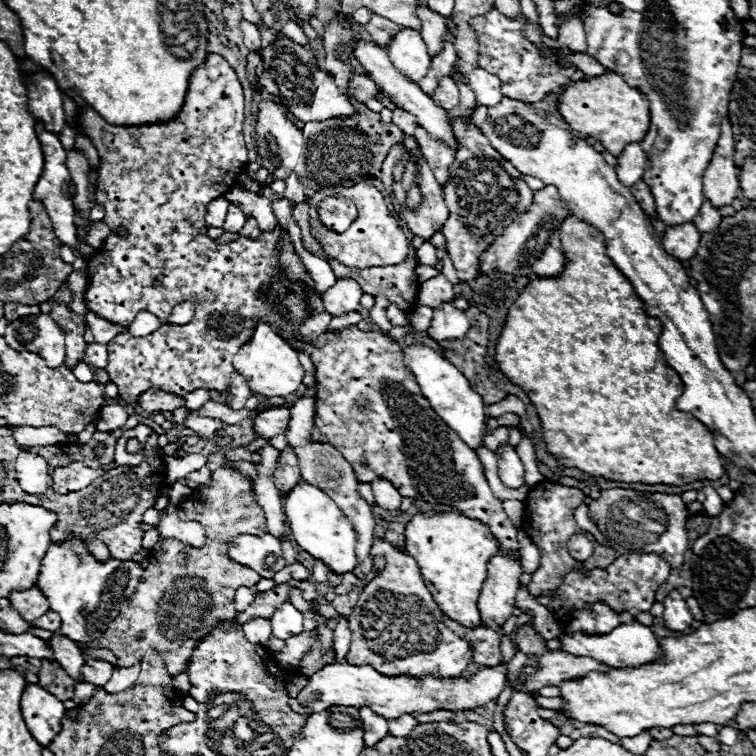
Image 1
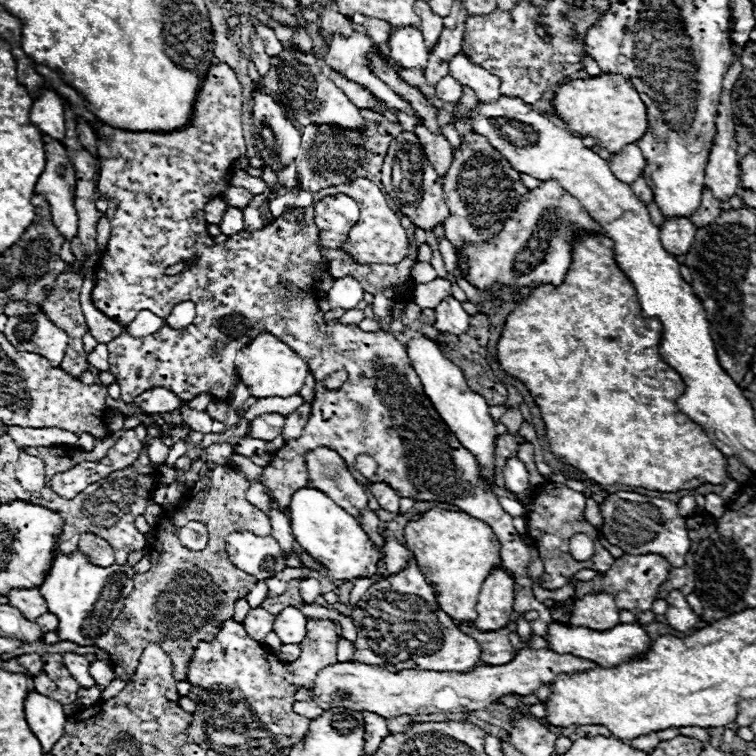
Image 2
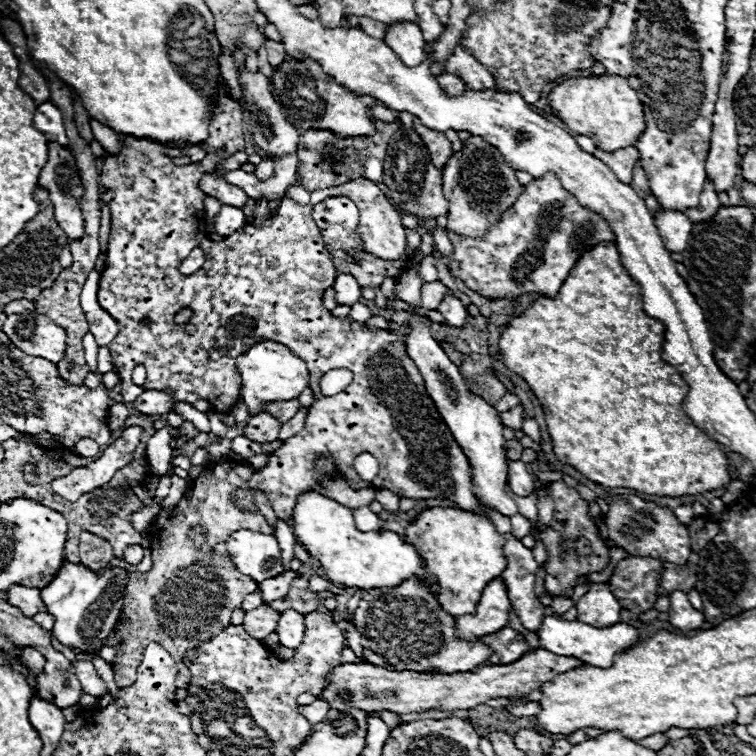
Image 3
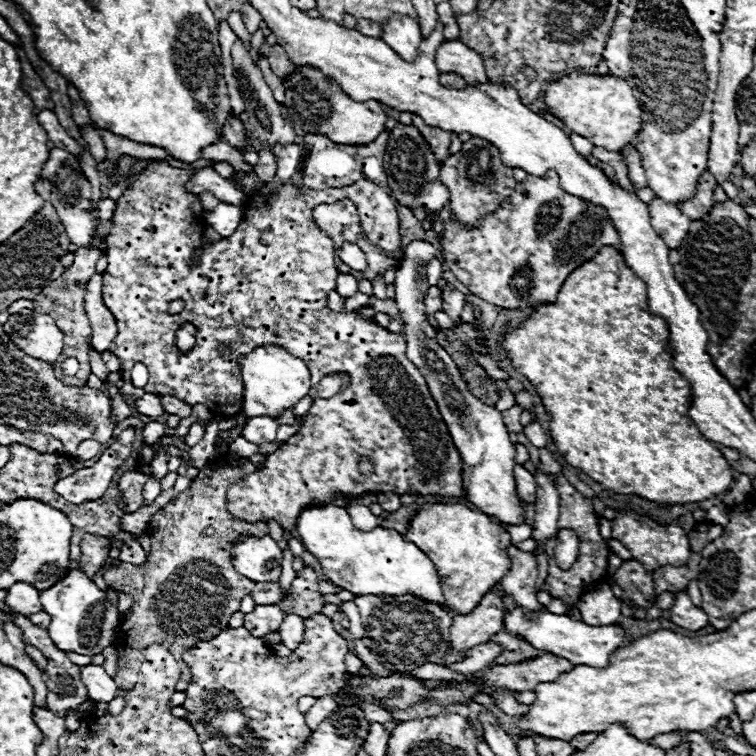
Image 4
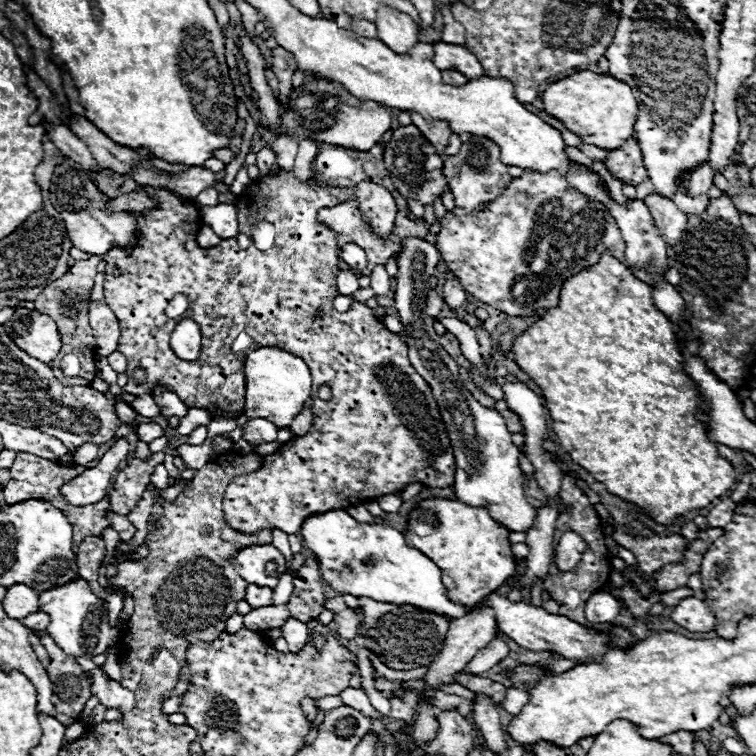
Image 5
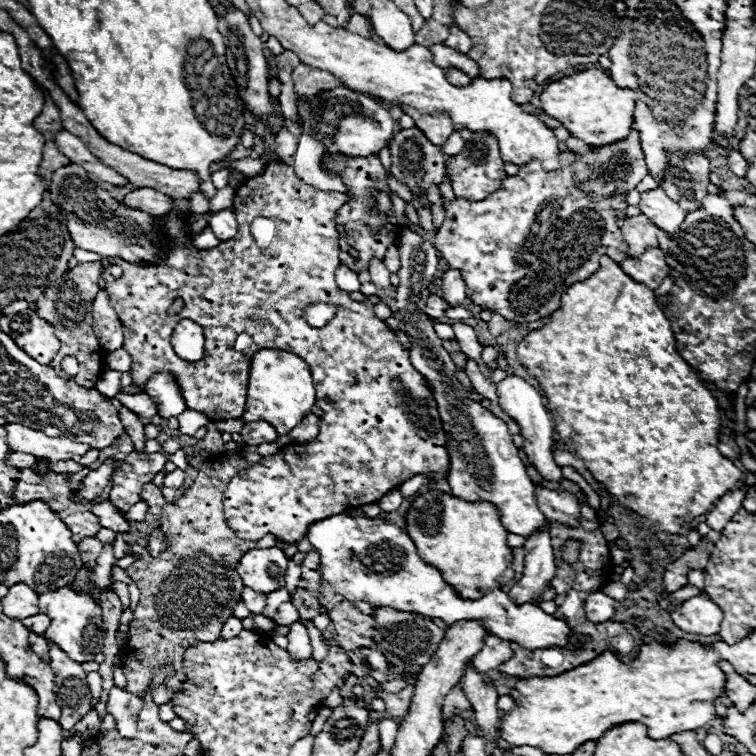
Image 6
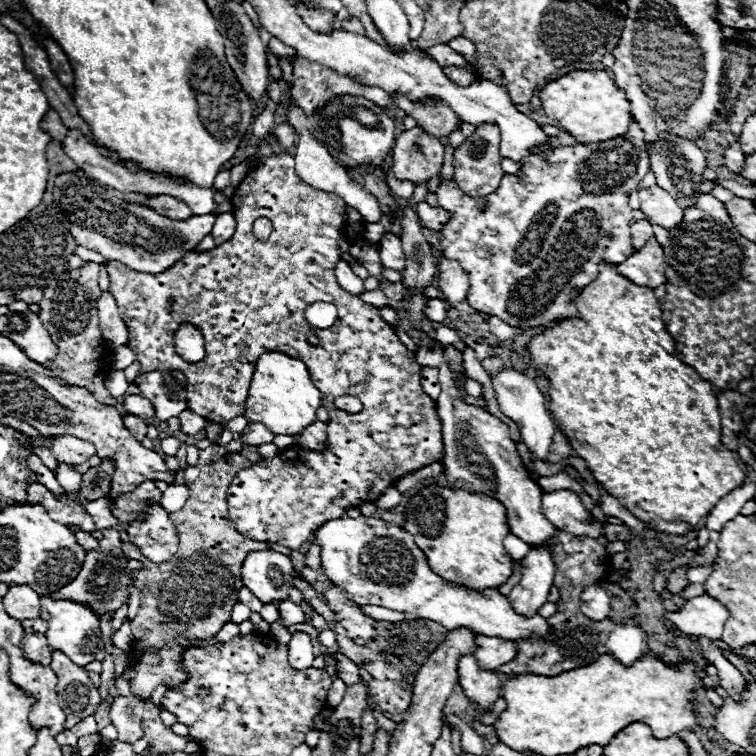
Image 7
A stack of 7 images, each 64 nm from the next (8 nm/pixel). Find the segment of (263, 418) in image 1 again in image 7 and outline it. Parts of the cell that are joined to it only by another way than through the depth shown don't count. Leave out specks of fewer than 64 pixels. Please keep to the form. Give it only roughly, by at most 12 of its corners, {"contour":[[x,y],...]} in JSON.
{"contour":[[250,422],[240,440],[260,446],[272,442],[274,434],[262,422]]}

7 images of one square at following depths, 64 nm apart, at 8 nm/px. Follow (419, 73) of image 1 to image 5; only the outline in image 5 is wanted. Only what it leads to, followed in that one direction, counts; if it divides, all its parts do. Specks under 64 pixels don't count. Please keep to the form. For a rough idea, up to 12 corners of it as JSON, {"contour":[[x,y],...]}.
{"contour":[[380,6],[378,38],[396,54],[410,54],[420,28],[404,12]]}

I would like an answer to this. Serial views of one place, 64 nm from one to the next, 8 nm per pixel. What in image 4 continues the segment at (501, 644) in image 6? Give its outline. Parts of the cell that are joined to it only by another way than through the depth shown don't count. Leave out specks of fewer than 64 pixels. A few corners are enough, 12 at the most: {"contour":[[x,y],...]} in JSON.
{"contour":[[498,644],[474,646],[462,662],[448,664],[458,674],[472,676],[500,654]]}

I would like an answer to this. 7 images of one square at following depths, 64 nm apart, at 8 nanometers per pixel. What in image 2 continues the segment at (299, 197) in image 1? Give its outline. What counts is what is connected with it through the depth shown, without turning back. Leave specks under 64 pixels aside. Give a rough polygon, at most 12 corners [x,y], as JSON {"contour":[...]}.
{"contour":[[294,164],[277,171],[276,186],[284,184],[288,192],[300,190]]}

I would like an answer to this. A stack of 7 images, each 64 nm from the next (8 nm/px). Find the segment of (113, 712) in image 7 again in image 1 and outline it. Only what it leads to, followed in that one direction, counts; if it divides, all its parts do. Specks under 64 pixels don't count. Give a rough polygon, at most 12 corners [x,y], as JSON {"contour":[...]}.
{"contour":[[56,632],[52,646],[60,666],[82,680],[80,646]]}

